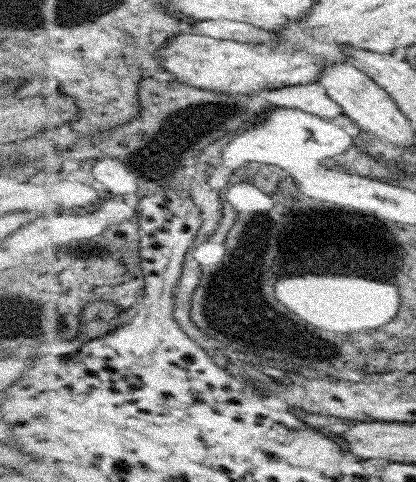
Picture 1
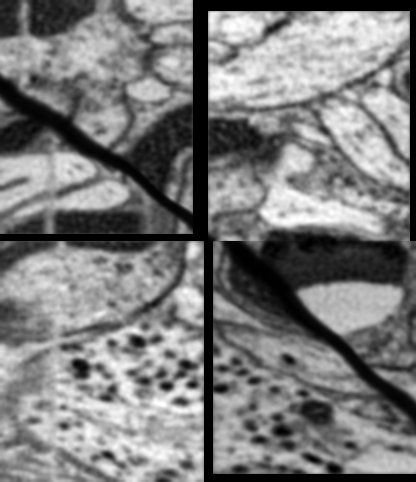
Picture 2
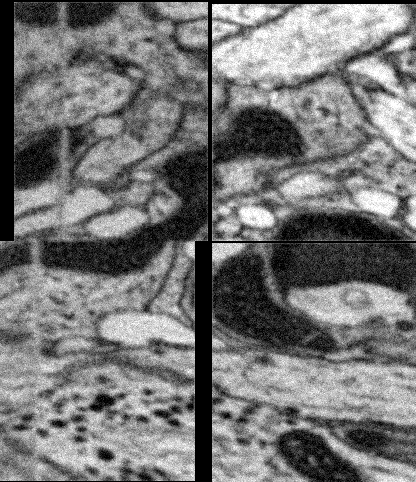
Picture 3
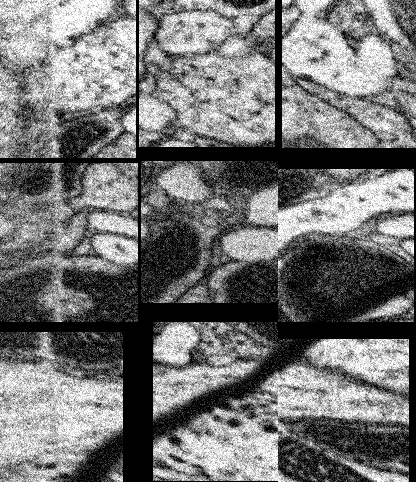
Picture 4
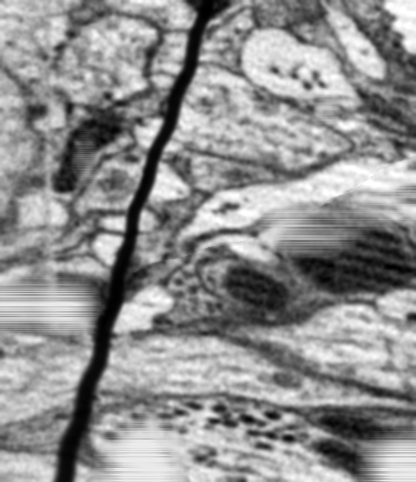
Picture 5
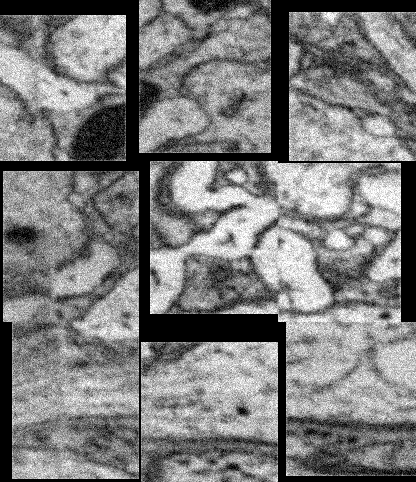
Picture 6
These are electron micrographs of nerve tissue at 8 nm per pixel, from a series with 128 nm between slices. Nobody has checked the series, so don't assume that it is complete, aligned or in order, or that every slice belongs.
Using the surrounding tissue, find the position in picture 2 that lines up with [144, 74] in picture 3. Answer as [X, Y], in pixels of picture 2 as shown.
[103, 81]

